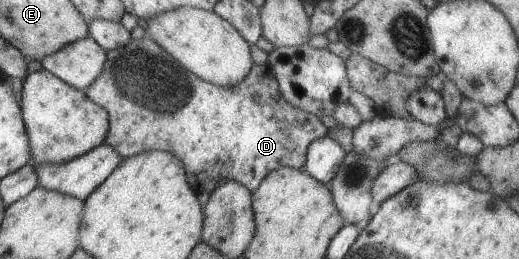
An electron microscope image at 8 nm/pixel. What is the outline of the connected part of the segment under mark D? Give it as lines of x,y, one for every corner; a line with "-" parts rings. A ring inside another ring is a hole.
149,36
143,37
143,40
131,40
123,48
109,51
103,72
84,94
109,114
110,128
104,144
115,148
123,159
143,151
171,153
181,160
187,183
197,195
201,192
211,194
220,185
230,181
245,186
253,193
259,188
263,178
277,168
304,169
311,142
328,135
328,129
317,116
293,108
283,98
275,74
268,64
254,64
249,75
244,80
239,80
239,84
235,86
218,86
197,78
193,72
187,72
187,68

